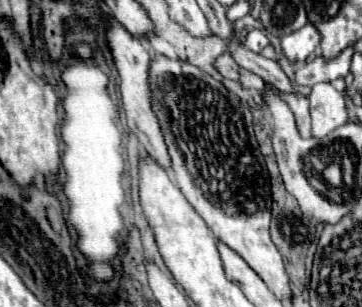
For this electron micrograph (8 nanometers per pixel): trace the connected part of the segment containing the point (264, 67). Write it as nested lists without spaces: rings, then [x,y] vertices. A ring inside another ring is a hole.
[[[233,44],[231,52],[233,52],[235,62],[241,68],[245,68],[245,70],[261,76],[265,82],[269,82],[271,86],[275,86],[283,94],[297,94],[295,88],[293,88],[293,84],[291,84],[291,80],[287,78],[287,74],[273,60],[263,58],[261,54],[255,54],[255,52],[247,50],[241,44]]]

